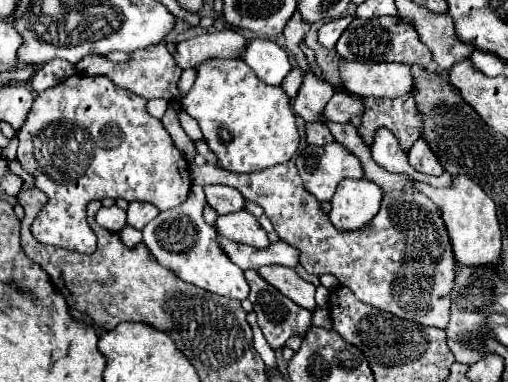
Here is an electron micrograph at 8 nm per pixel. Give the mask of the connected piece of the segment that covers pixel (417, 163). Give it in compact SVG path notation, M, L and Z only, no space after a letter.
M422 138L408 150L408 162L416 172L422 172L426 176L440 176L444 172L436 156L430 152L426 140Z

